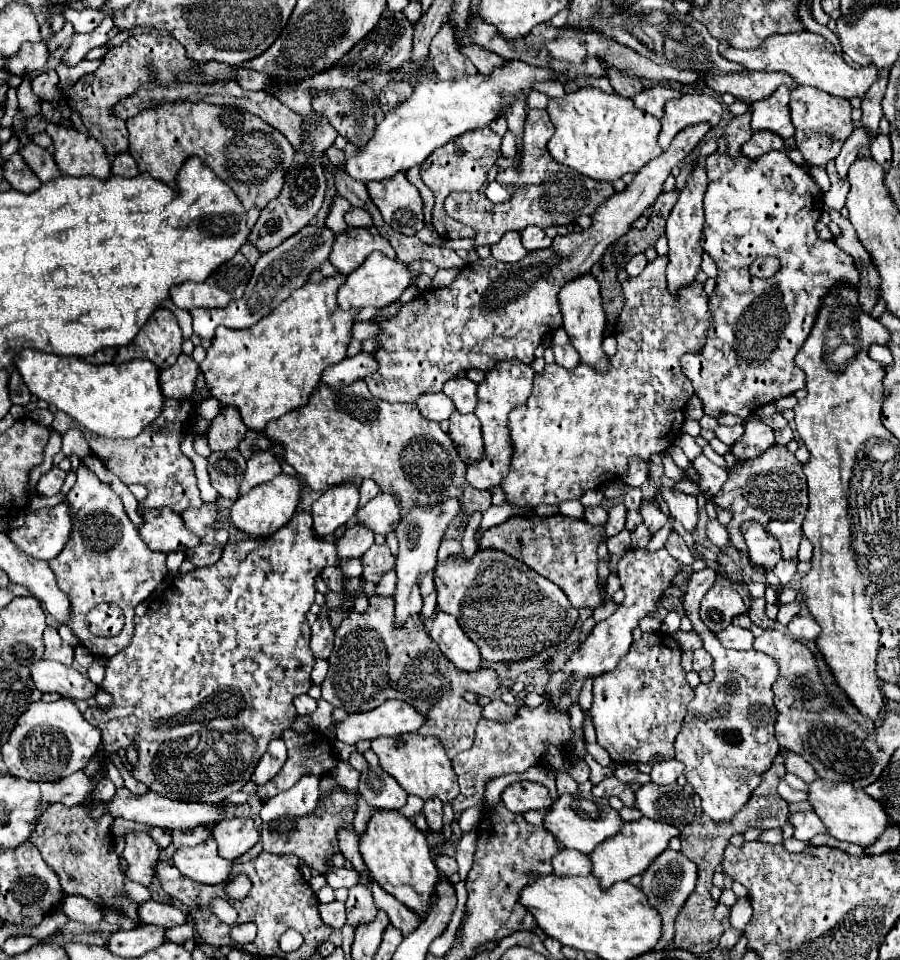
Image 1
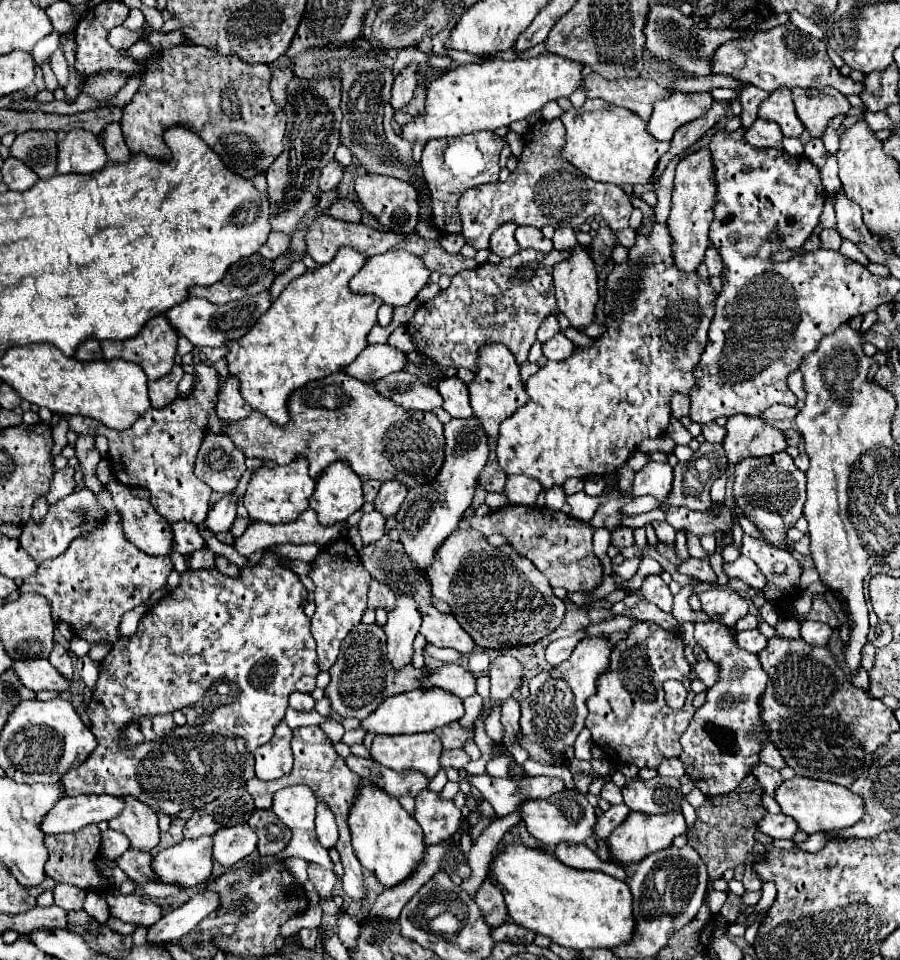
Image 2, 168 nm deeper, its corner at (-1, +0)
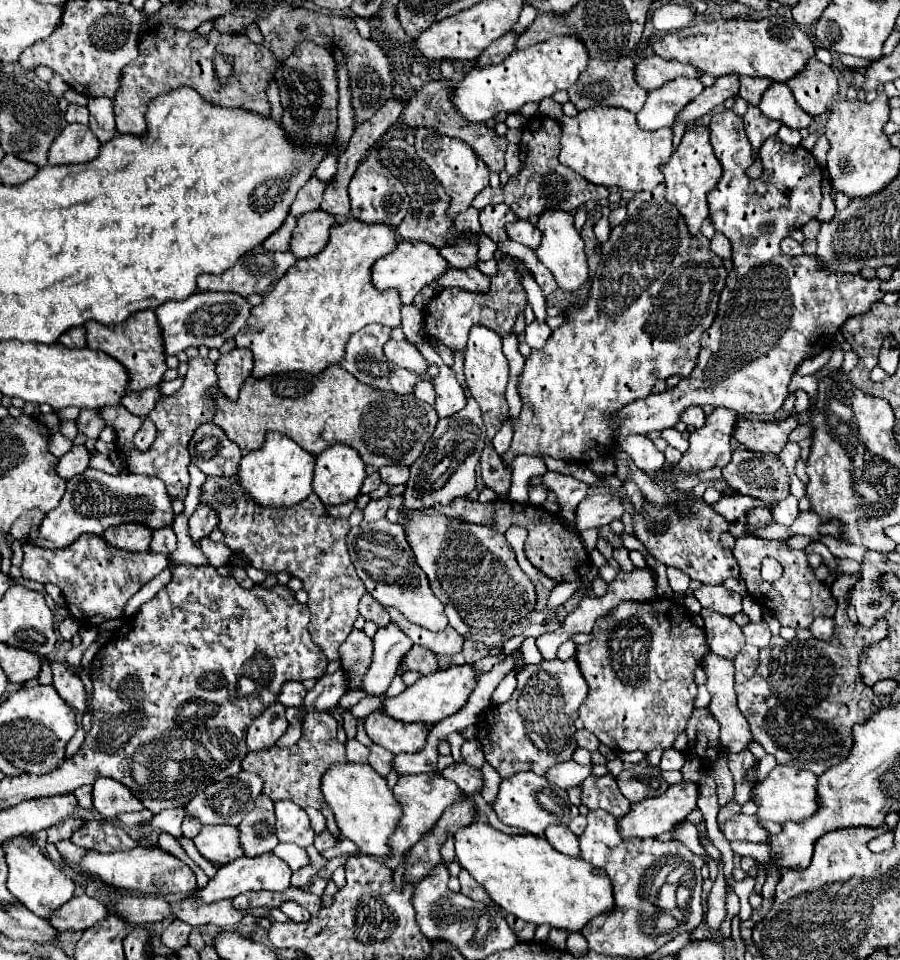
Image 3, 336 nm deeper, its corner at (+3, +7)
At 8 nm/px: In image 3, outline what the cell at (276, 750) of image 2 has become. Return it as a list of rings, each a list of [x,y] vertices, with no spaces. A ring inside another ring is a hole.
[[[280,702],[272,704],[248,728],[248,736],[246,736],[248,750],[264,752],[264,750],[274,748],[286,730],[288,730],[288,722],[284,716],[284,706]]]

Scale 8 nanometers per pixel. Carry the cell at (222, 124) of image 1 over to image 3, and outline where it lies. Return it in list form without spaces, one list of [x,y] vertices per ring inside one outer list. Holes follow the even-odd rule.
[[[154,26],[146,36],[142,36],[138,44],[138,58],[134,64],[126,66],[126,72],[122,76],[122,88],[118,90],[118,96],[114,98],[114,114],[116,114],[116,126],[120,134],[134,134],[134,136],[146,136],[146,112],[150,100],[174,90],[174,88],[194,88],[206,102],[220,104],[224,108],[238,108],[248,110],[260,116],[270,116],[272,106],[266,96],[266,88],[272,82],[272,74],[278,68],[278,60],[272,56],[270,50],[264,46],[256,46],[246,36],[218,36],[218,32],[210,32],[206,36],[200,36],[196,32],[184,32],[174,26]]]

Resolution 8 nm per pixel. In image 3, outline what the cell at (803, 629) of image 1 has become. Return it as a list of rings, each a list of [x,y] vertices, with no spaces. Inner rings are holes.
[[[824,616],[816,618],[814,624],[810,626],[810,632],[818,640],[828,640],[832,636],[832,632],[834,632],[834,620],[832,618],[824,618]]]

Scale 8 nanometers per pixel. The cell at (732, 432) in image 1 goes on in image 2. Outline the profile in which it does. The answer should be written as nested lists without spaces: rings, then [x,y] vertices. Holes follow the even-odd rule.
[[[706,423],[706,425],[702,425],[702,435],[710,443],[722,443],[726,437],[726,431],[724,431],[724,427],[718,427],[716,423]]]

